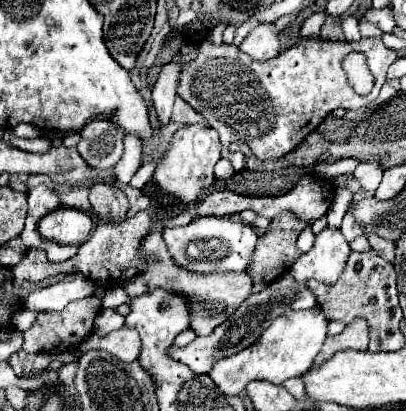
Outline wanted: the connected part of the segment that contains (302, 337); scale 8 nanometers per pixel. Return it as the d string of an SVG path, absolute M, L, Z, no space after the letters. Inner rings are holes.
M320 307L310 311L288 311L274 319L274 323L246 349L236 355L224 357L212 365L208 377L218 385L224 395L238 395L246 383L264 379L280 385L284 379L300 377L314 363L314 357L320 353L322 343L328 333L328 319Z

